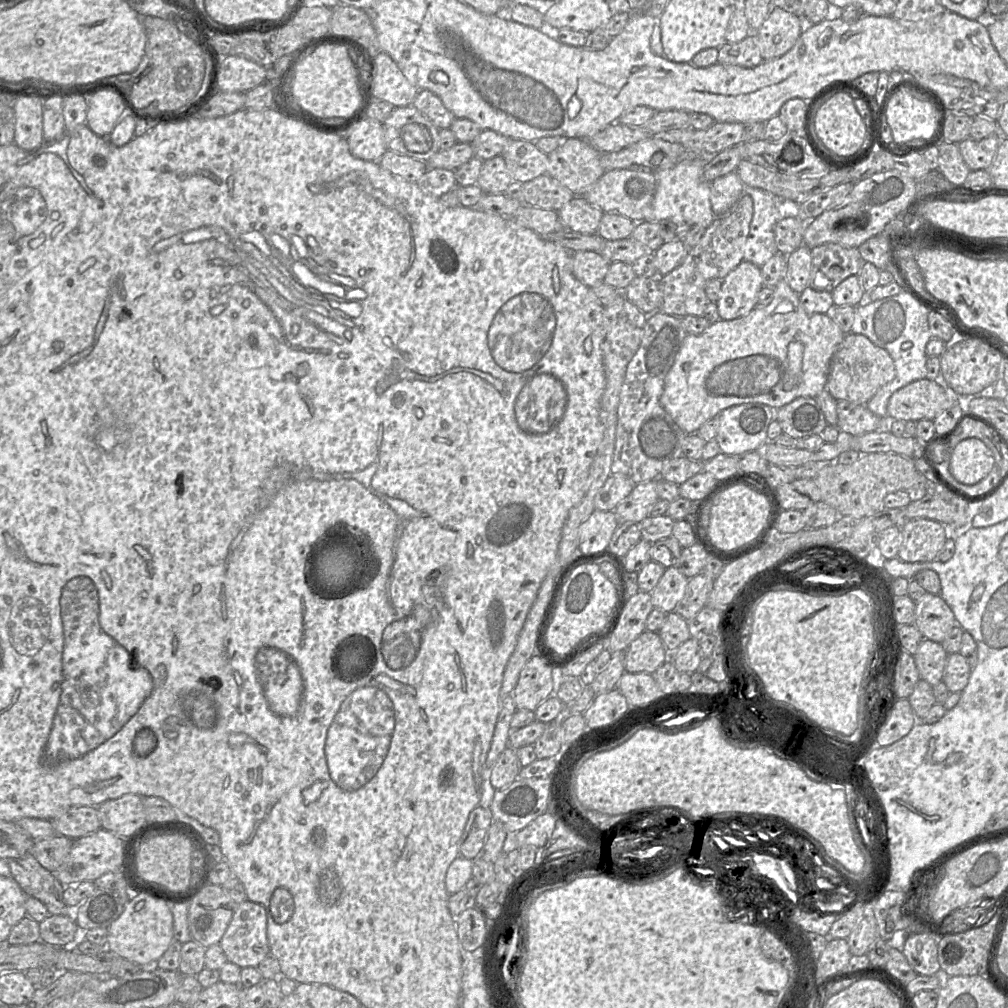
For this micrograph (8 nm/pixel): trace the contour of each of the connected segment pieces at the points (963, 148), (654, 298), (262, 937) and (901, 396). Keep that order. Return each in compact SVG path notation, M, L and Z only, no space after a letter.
M992 134L981 140L967 138L958 147L970 170L986 170L992 163L1003 136Z
M636 276L623 290L623 295L646 315L660 311L663 295L658 278Z
M245 900L236 905L232 919L220 941L220 945L229 962L241 968L257 967L270 955L265 908L261 904L250 900Z
M924 378L894 392L887 405L891 420L934 420L950 407L950 397L937 382Z

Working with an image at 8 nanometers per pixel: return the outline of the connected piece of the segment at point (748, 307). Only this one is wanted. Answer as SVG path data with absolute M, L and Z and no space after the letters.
M743 260L722 280L716 301L720 318L733 320L748 315L758 305L762 288L760 267Z

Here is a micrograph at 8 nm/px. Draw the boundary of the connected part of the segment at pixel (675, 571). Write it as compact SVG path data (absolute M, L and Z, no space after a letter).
M676 566L665 569L656 587L652 590L652 603L655 608L672 612L685 595L688 578Z

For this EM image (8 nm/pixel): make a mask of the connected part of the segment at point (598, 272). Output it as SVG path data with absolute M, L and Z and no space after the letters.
M578 251L572 253L573 274L589 288L604 283L610 264L599 252Z

